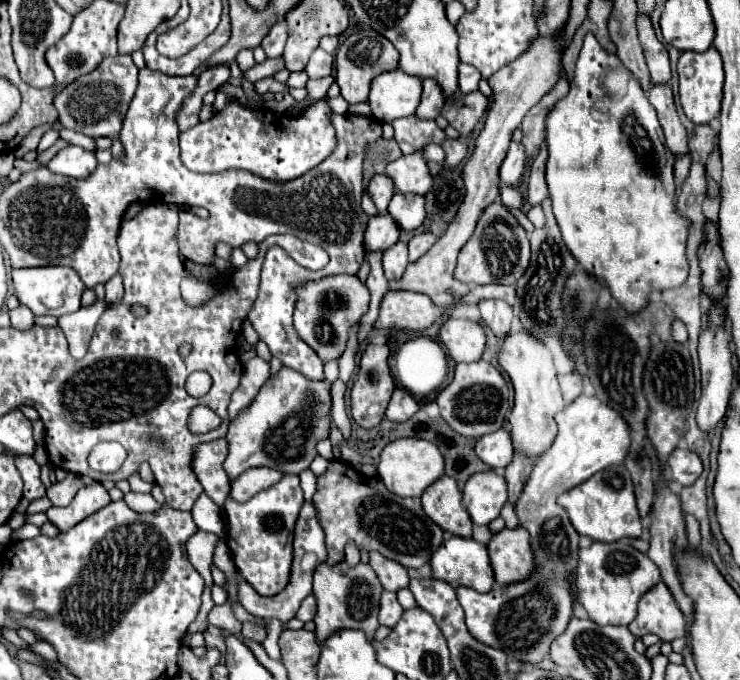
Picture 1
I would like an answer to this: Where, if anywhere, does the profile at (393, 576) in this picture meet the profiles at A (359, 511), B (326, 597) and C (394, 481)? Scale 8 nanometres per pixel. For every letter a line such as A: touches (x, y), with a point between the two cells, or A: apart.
A: touches (389, 558)
B: touches (376, 575)
C: apart

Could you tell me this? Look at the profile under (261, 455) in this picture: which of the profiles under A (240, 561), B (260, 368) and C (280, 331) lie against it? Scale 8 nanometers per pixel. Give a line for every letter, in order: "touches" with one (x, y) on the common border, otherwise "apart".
A: touches (291, 473)
B: touches (251, 402)
C: touches (303, 374)

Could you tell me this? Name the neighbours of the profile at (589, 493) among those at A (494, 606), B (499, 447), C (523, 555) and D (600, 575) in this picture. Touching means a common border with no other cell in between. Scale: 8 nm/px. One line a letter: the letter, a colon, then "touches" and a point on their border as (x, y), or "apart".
A: touches (575, 486)
B: apart
C: apart
D: touches (610, 542)

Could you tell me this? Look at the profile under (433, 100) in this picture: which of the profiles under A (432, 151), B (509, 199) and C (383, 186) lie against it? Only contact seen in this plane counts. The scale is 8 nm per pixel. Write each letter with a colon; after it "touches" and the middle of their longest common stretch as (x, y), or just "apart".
A: apart
B: apart
C: apart

